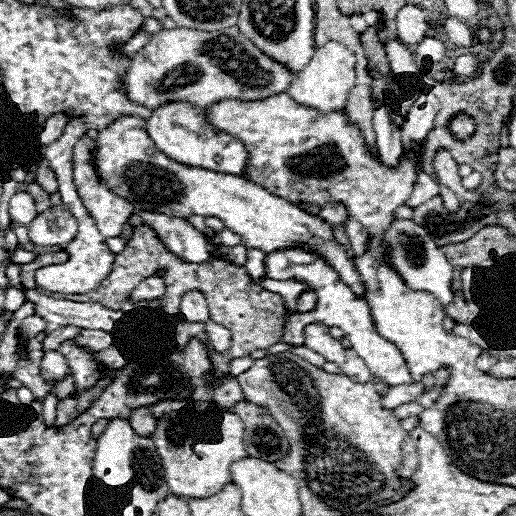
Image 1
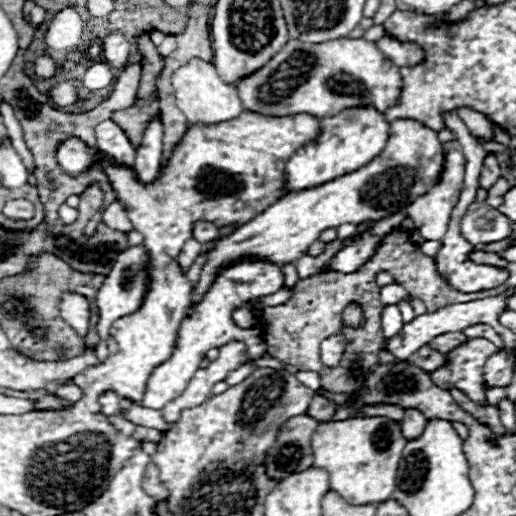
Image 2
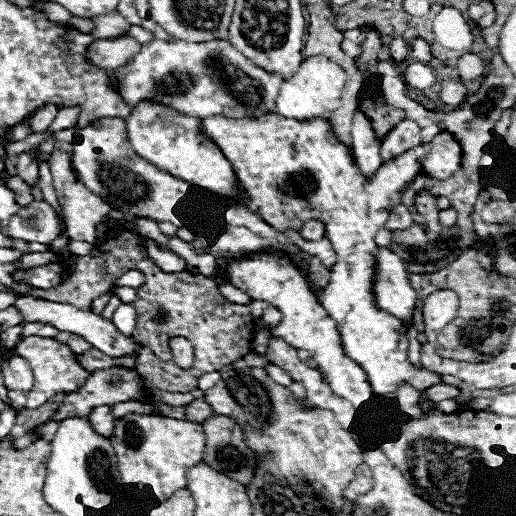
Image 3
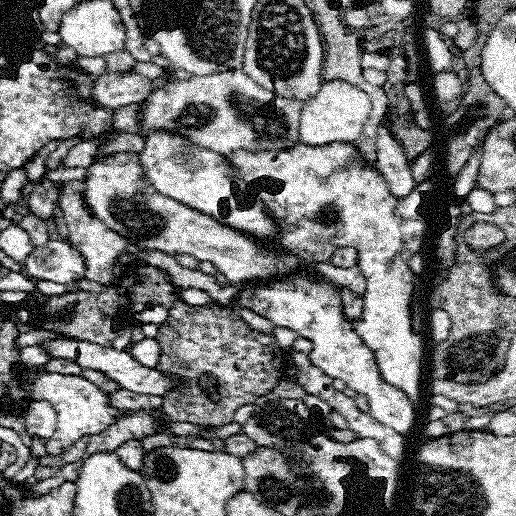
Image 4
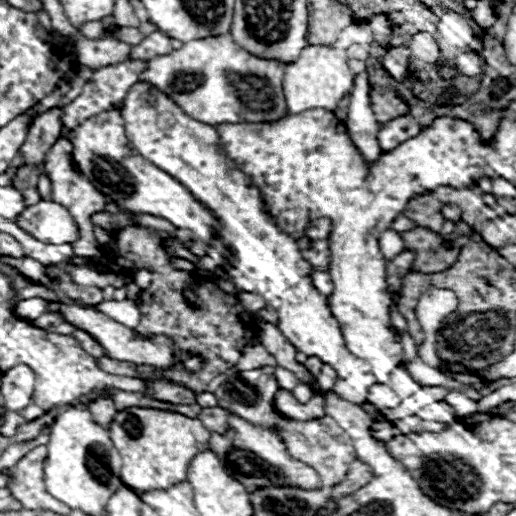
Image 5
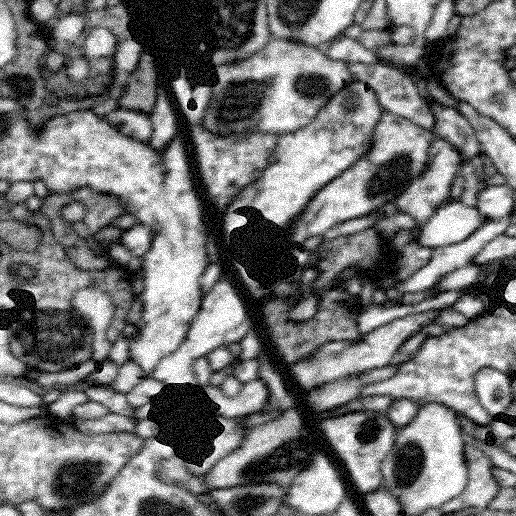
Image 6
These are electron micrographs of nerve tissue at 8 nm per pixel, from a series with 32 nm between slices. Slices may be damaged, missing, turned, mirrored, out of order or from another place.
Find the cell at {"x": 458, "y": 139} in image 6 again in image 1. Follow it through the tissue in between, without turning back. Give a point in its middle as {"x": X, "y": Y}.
{"x": 44, "y": 176}

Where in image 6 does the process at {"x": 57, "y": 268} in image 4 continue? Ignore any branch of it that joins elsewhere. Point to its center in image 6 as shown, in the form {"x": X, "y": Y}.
{"x": 453, "y": 224}

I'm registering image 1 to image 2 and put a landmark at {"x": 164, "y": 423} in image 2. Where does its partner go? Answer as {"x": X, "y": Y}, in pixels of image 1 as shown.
{"x": 391, "y": 399}

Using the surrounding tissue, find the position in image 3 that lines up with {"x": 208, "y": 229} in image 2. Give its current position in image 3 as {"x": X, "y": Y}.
{"x": 307, "y": 229}

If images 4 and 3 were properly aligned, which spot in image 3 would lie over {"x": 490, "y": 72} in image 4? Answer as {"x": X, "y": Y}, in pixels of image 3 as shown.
{"x": 509, "y": 53}

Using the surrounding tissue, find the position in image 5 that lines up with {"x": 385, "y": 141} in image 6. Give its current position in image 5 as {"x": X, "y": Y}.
{"x": 115, "y": 137}

